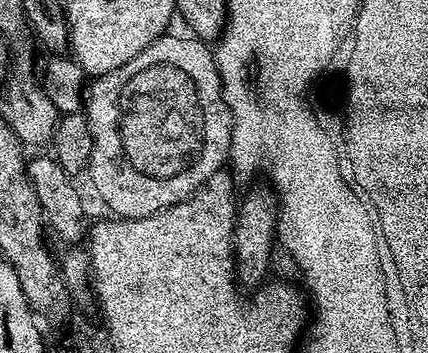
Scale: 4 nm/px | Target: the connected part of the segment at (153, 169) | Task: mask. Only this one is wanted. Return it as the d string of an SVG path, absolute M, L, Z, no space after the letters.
M164 34L159 39L154 40L137 58L125 62L117 70L113 70L104 76L94 77L90 81L85 92L85 115L87 125L93 134L93 154L89 169L91 172L91 186L96 197L103 199L103 204L108 208L110 215L115 218L132 220L133 218L145 218L149 214L157 214L157 210L165 210L177 202L187 199L194 194L205 181L220 171L228 163L231 154L231 126L233 117L231 109L225 99L219 66L215 62L214 51L204 41L198 38L186 40L183 36L171 36Z

